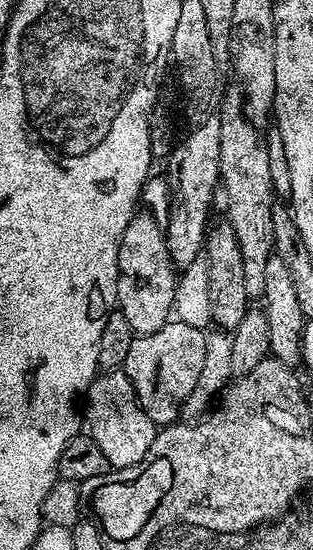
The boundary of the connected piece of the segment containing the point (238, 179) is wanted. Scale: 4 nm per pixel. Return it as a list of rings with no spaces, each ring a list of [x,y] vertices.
[[[232,87],[224,93],[224,102],[218,109],[221,121],[219,180],[226,195],[226,220],[231,225],[242,257],[244,284],[250,299],[263,296],[266,281],[266,263],[275,250],[273,225],[274,194],[270,183],[268,150],[256,135],[257,126],[251,125],[244,114],[244,94]]]

